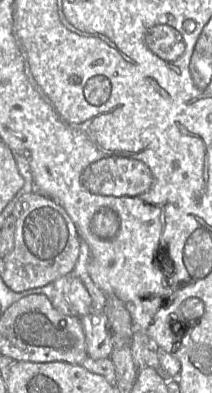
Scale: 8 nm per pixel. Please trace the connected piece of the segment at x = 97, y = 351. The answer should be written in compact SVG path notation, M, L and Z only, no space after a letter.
M89 313L81 317L87 355L95 360L110 358L113 343L107 330L107 318L103 313Z

